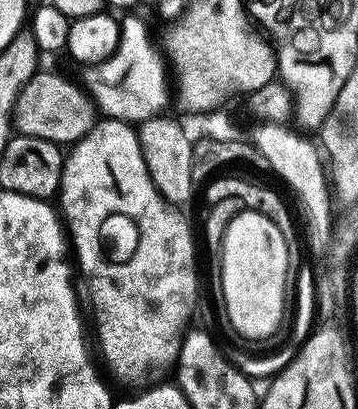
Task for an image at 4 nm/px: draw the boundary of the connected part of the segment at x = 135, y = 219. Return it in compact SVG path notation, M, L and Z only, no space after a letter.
M102 119L99 120L93 127L92 131L88 131L88 135L84 135L81 137L80 140L75 141L72 148L69 150L68 156L62 162L62 188L60 190L60 198L62 197L62 209L60 205L60 213L61 216L64 218L64 225L65 228L68 230L68 237L69 240L72 242L72 253L73 256L76 258L76 265L82 268L82 273L86 276L86 285L90 288L90 305L94 308L94 325L98 328L98 349L102 352L102 357L106 360L106 365L110 368L110 373L112 376L115 377L118 381L123 381L126 385L138 385L134 387L146 387L149 386L151 383L158 383L163 380L162 377L165 375L166 372L173 370L175 368L176 362L178 360L178 352L180 351L180 347L182 346L182 339L186 335L188 329L188 324L186 323L189 321L190 316L195 316L196 313L196 306L199 304L200 298L198 295L198 283L200 280L200 269L198 273L198 265L194 262L194 233L190 230L190 225L186 222L186 217L181 208L175 207L170 205L163 199L160 195L160 191L158 188L152 183L152 175L148 175L148 167L144 163L144 155L140 151L140 139L138 138L138 131L137 128L129 121L116 121L113 119Z

